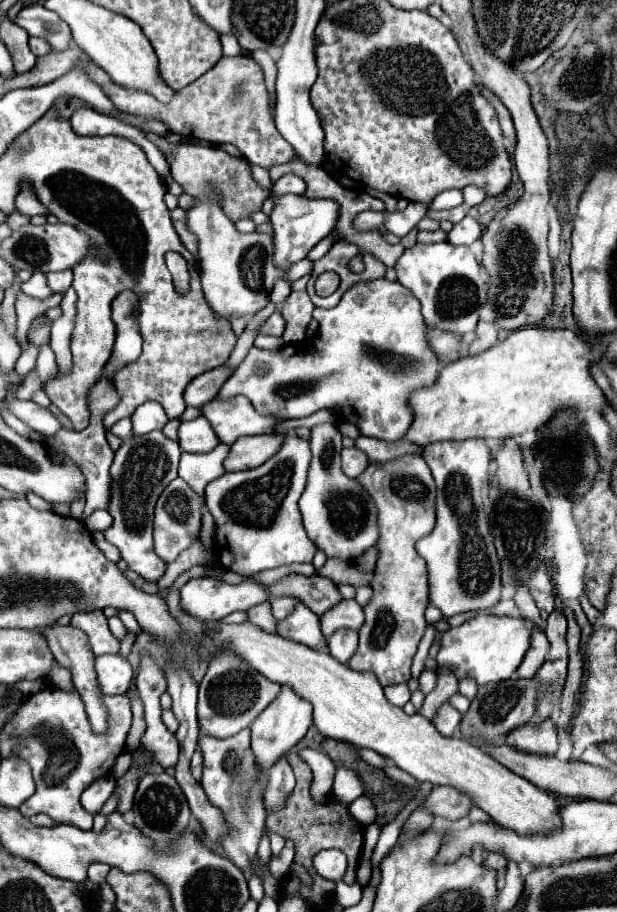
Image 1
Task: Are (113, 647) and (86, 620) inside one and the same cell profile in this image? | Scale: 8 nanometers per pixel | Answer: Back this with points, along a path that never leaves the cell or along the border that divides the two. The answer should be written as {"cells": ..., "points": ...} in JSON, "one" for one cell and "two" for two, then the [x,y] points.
{"cells":"one","points":[[100,631]]}

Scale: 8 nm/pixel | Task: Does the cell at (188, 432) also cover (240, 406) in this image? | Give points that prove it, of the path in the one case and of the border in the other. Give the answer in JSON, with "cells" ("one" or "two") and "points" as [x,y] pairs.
{"cells":"two","points":[[202,415],[206,417],[206,420],[209,420],[209,423],[211,424],[213,431],[217,434],[218,440],[220,442]]}

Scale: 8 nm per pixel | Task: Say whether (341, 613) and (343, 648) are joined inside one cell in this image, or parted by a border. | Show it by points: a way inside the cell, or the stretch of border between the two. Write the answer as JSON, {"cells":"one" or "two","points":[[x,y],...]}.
{"cells":"two","points":[[326,638],[329,638],[335,631],[338,631],[339,629],[354,629],[356,632],[358,632]]}

